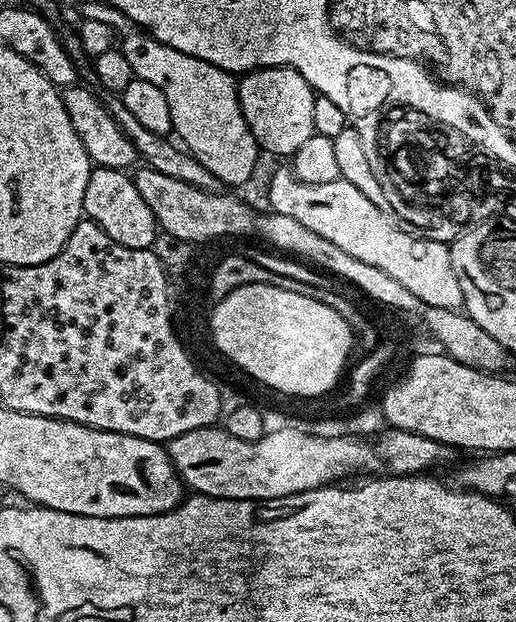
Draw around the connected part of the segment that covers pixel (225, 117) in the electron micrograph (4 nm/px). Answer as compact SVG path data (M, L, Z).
M128 30L132 31L125 33L121 43L119 40L119 50L130 61L135 78L150 81L150 85L158 85L166 93L175 138L224 185L246 182L255 173L256 158L261 158L262 152L244 120L237 80L198 57L162 45L147 31Z

